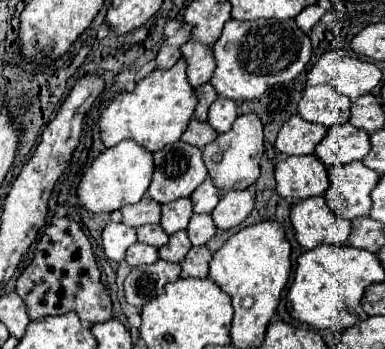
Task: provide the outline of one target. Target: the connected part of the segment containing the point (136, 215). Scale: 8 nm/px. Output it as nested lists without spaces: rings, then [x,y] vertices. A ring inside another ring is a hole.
[[[144,195],[142,201],[134,205],[126,205],[120,209],[122,213],[122,223],[130,227],[142,227],[142,225],[154,225],[160,221],[160,205]]]

